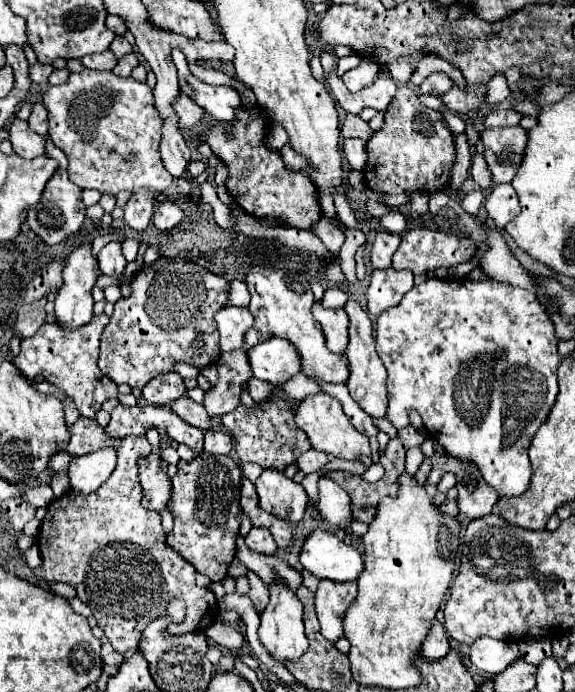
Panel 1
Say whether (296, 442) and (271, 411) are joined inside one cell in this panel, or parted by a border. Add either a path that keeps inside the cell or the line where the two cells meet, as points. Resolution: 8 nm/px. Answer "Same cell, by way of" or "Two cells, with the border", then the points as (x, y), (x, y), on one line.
Same cell, by way of (280, 428)

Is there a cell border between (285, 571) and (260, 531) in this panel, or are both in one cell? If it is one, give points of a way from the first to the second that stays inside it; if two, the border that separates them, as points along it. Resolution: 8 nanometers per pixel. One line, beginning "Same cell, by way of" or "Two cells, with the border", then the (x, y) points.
Two cells, with the border (245, 538), (246, 546), (249, 546), (250, 550), (255, 550), (257, 553), (274, 555)

